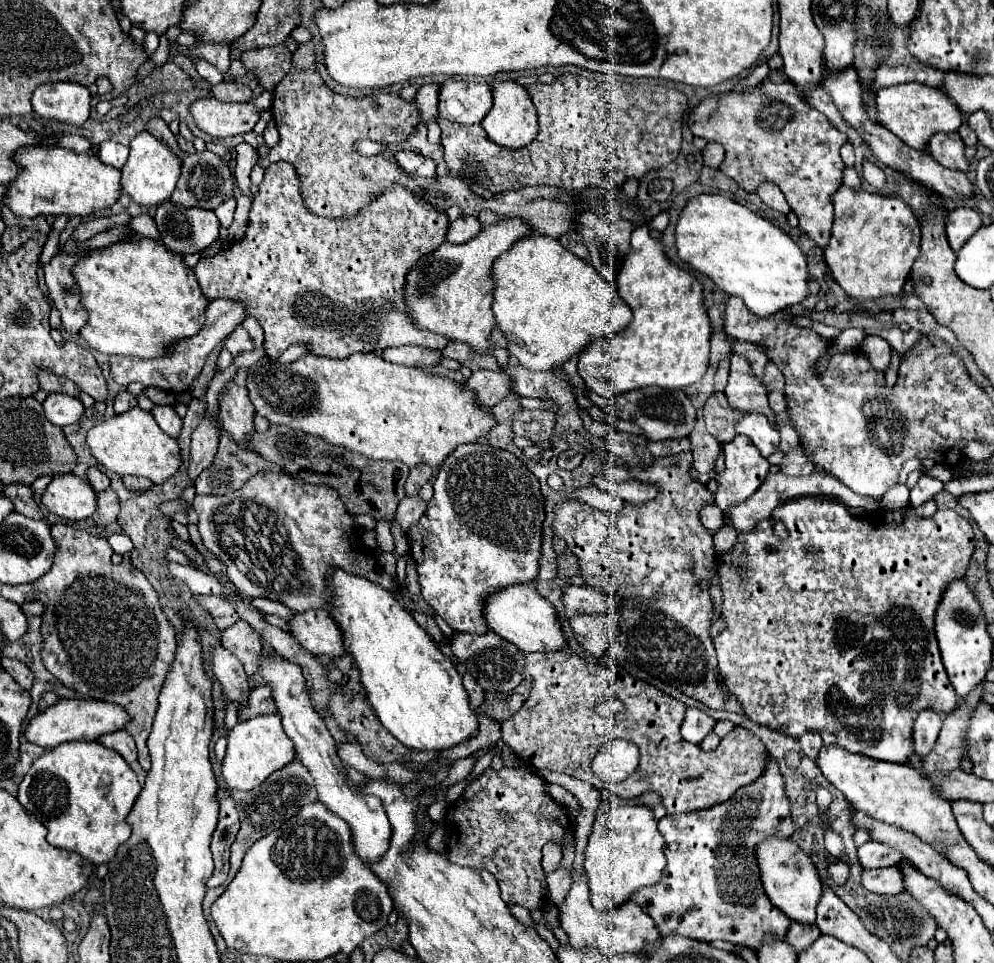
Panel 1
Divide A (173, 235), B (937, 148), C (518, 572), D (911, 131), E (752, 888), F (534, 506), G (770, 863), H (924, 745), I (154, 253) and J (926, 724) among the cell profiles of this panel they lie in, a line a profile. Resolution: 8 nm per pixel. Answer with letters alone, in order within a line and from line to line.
A
B
C F
D
E
G
H J
I

